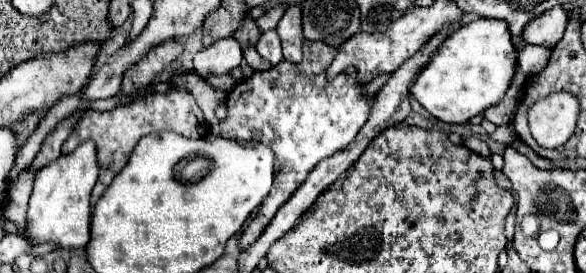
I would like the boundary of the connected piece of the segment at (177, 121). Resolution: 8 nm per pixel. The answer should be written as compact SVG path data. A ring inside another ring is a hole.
M169 89L167 93L147 93L143 97L139 97L137 101L131 101L127 105L119 105L113 111L87 111L81 121L77 123L77 127L73 129L73 133L69 135L69 139L63 145L63 153L73 151L81 141L85 139L93 139L97 143L97 157L99 157L99 165L103 169L111 169L113 173L121 171L121 167L125 167L133 147L137 145L137 141L153 131L175 131L181 133L185 137L205 137L207 135L207 125L203 119L203 113L199 109L199 105L195 103L195 97L189 91L183 89Z

